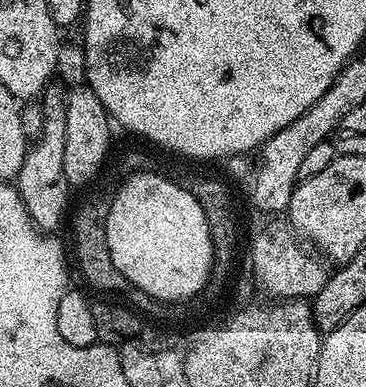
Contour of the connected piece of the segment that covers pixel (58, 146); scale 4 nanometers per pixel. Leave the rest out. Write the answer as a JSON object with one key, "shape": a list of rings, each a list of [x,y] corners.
{"shape":[[[59,80],[52,81],[43,89],[43,131],[36,142],[34,139],[30,143],[17,179],[17,189],[21,200],[25,200],[25,208],[29,208],[29,216],[44,232],[55,232],[62,222],[64,225],[65,215],[68,213],[67,201],[73,193],[65,176],[65,112],[68,93],[68,87],[63,87]]]}

